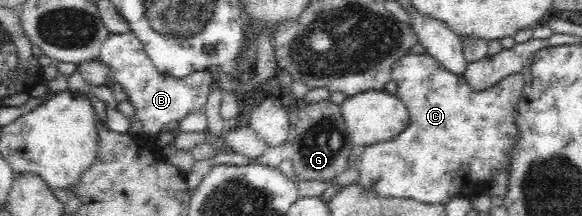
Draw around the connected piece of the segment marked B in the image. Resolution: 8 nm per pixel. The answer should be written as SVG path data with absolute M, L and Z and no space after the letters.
M131 31L122 34L110 34L104 41L104 44L102 44L99 60L105 63L110 72L112 72L112 77L114 77L116 83L119 83L120 87L124 90L128 102L136 110L136 118L140 121L146 137L148 135L156 137L158 129L163 129L170 122L180 122L190 113L203 110L207 103L211 84L213 83L213 74L207 70L192 73L192 75L182 80L165 77L162 73L158 72L155 63L149 60L149 56L146 55L141 41Z

